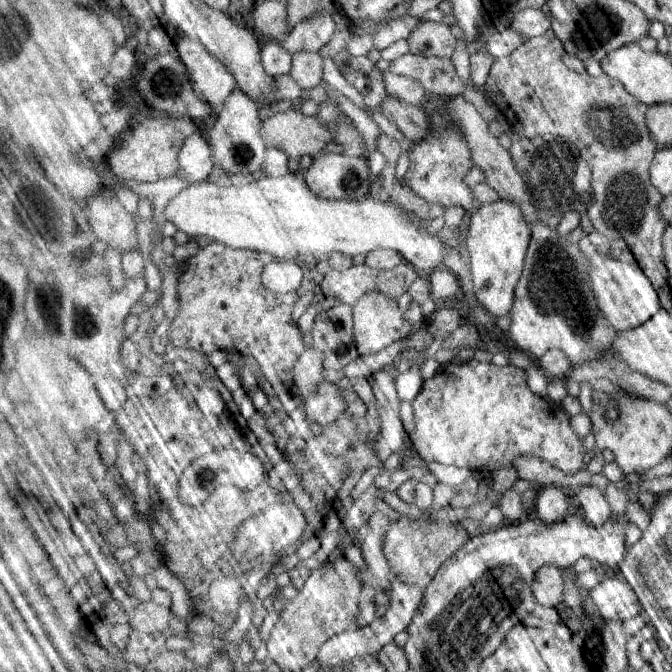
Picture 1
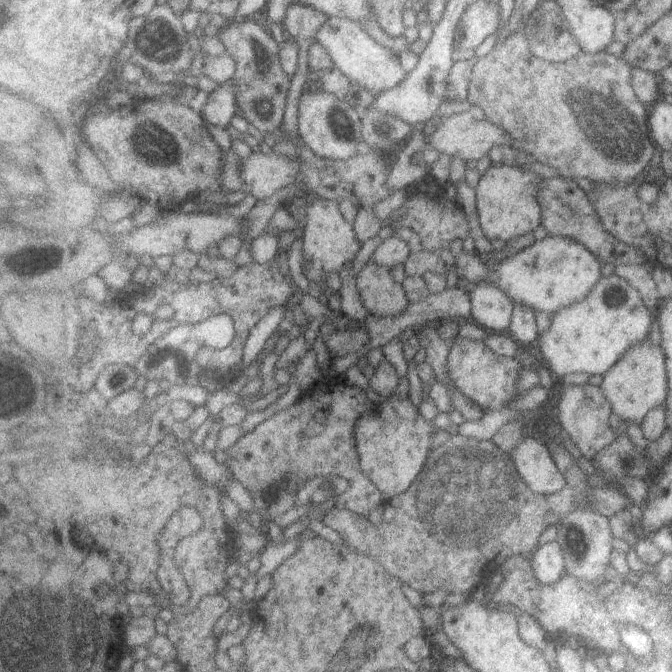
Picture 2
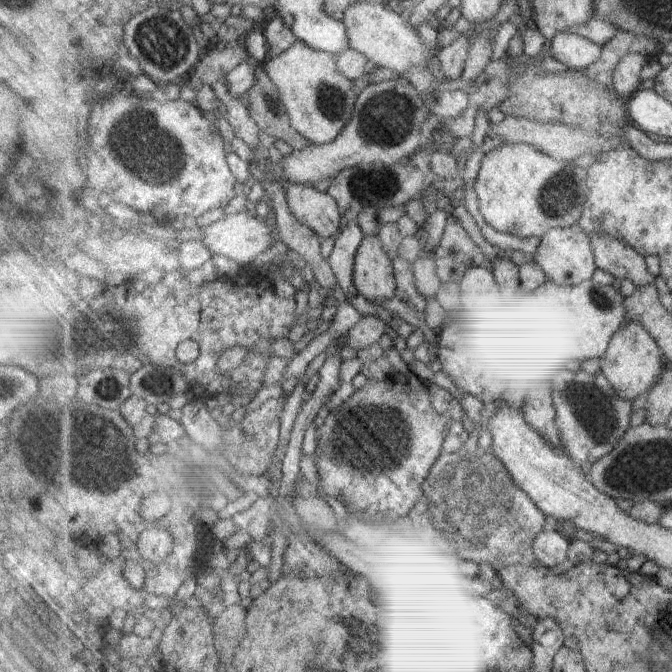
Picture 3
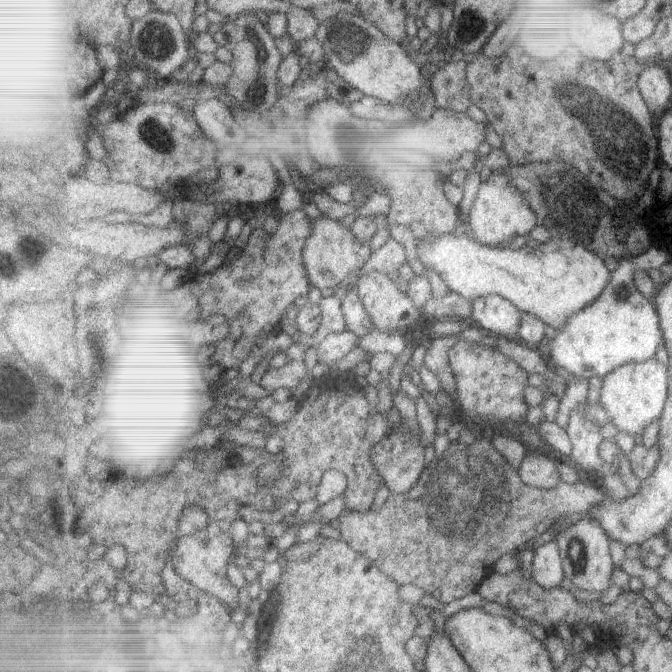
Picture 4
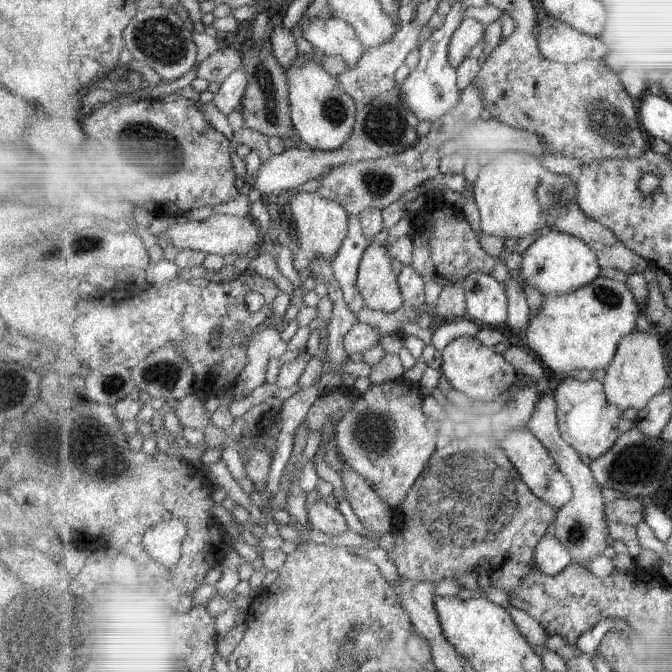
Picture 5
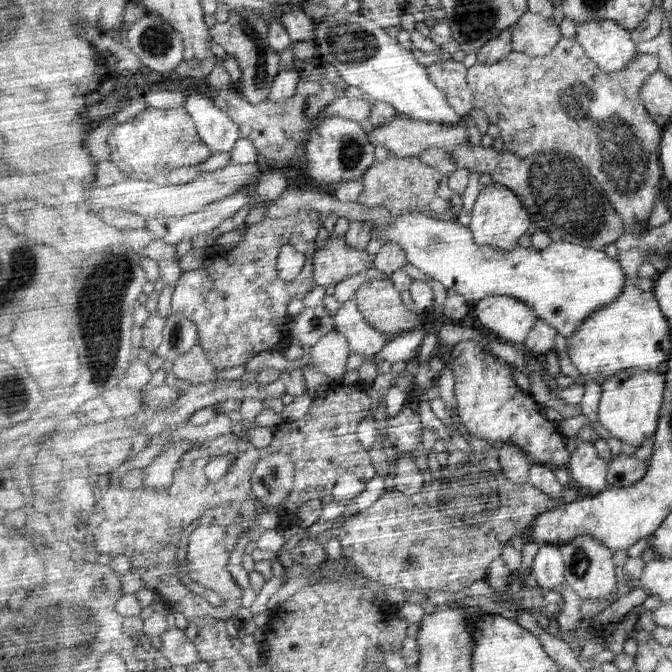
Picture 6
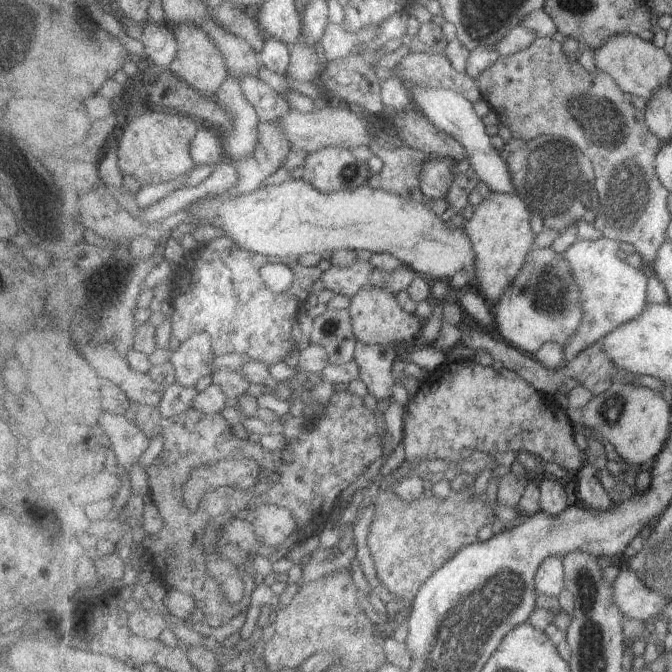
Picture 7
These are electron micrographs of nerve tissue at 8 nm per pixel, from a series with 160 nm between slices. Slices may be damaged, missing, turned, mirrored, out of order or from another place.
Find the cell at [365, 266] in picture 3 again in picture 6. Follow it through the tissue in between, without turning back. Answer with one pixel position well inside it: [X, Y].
[379, 298]

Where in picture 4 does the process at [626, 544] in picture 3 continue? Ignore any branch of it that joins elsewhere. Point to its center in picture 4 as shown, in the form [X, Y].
[540, 471]

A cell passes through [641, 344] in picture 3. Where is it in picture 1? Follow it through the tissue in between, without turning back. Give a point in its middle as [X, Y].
[642, 434]

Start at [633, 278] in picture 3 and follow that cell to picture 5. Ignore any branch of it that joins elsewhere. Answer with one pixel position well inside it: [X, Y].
[612, 253]

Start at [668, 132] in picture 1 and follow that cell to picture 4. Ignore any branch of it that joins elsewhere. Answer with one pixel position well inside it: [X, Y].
[657, 89]

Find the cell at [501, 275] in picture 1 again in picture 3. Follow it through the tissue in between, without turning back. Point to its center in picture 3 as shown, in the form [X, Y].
[526, 193]

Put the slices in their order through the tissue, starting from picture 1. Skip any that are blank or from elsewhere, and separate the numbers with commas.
1, 7, 6, 4, 2, 5, 3

